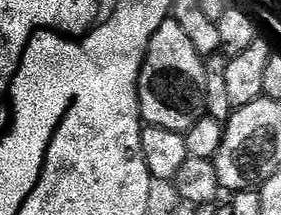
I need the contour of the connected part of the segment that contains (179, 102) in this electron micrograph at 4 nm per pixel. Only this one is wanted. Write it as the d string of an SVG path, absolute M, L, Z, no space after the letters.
M171 18L165 20L163 26L159 26L159 30L155 30L149 48L145 52L145 61L137 83L137 101L141 107L141 119L150 128L162 128L184 134L190 132L207 115L205 110L207 78L204 59L195 50L195 46L191 46L191 41L187 38L187 33L179 27L179 22Z

